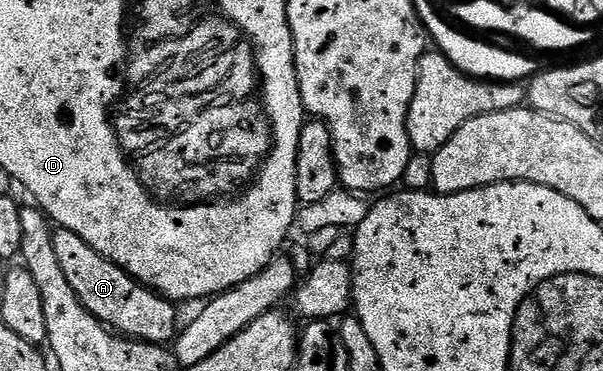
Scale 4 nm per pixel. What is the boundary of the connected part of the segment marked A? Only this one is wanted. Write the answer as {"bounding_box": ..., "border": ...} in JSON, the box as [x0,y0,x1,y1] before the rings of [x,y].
{"bounding_box":[52,228,178,343],"border":[[[55,228],[52,244],[56,247],[56,263],[64,271],[64,279],[76,291],[80,303],[97,321],[124,337],[133,337],[136,341],[166,343],[175,336],[178,325],[178,313],[175,302],[161,293],[155,293],[147,285],[135,281],[116,263],[100,255],[72,231]]]}

